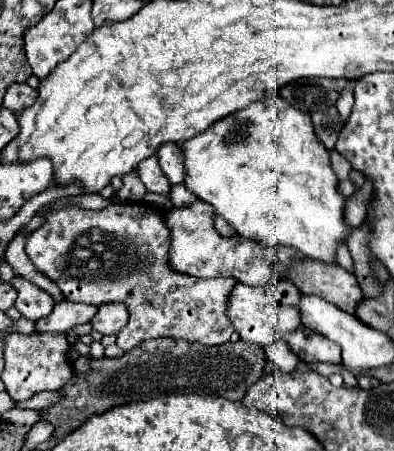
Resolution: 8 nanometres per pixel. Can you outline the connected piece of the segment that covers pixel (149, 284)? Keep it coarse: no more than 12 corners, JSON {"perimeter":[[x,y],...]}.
{"perimeter":[[148,204],[48,210],[26,254],[66,300],[124,302],[126,352],[218,346],[234,278],[166,270]]}

